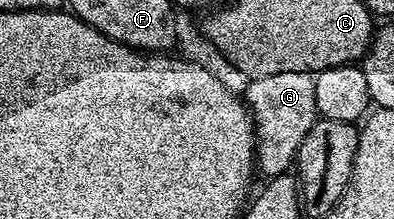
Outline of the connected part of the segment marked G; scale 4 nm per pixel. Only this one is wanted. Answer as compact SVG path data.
M276 72L276 76L264 76L255 78L245 83L246 94L244 101L250 107L250 115L254 117L254 160L259 175L269 180L280 174L285 174L295 165L300 144L304 144L304 136L312 128L312 124L318 121L320 115L316 108L316 88L314 87L314 75L304 72Z

